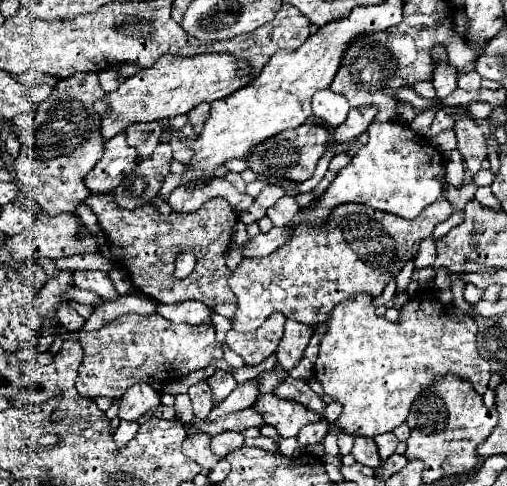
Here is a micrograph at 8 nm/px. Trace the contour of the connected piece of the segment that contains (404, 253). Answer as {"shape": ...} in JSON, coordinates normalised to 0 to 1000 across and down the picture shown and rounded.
{"shape":[[[868,403],[817,453],[785,449],[738,428],[675,420],[635,465],[584,465],[580,486],[564,506],[525,531],[481,531],[450,572],[450,584],[469,613],[458,675],[469,683],[501,683],[540,638],[556,642],[564,654],[623,671],[643,663],[651,638],[694,605],[718,601],[734,613],[750,609],[765,576],[821,527],[828,498],[852,481],[864,457],[888,449],[888,440],[888,416]]]}

